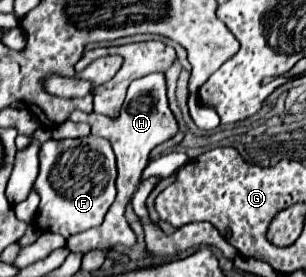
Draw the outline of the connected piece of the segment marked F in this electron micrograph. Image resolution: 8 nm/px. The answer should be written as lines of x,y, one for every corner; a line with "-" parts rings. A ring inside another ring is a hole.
101,136
49,140
41,144
39,178
35,180
35,190
41,196
37,226
57,232
63,238
99,226
115,200
115,178
115,154
111,144

